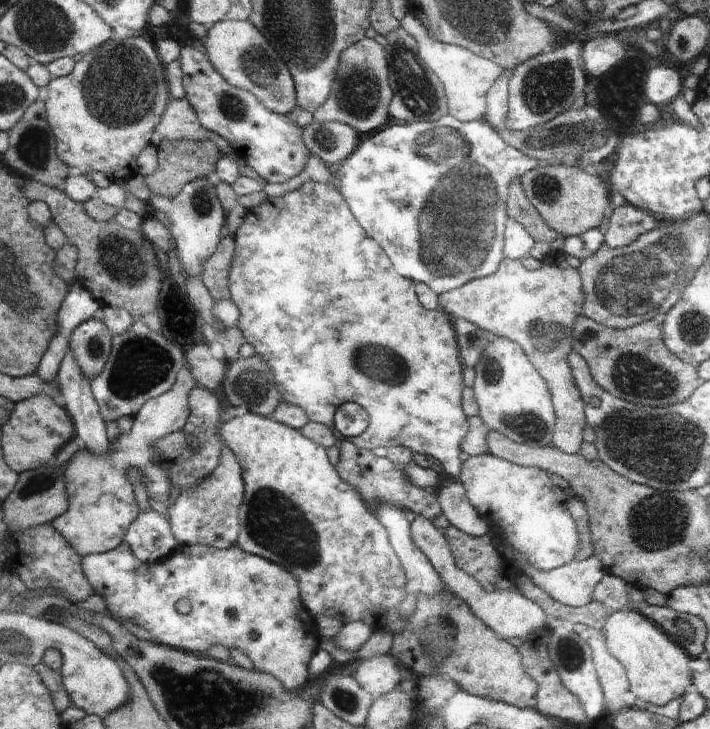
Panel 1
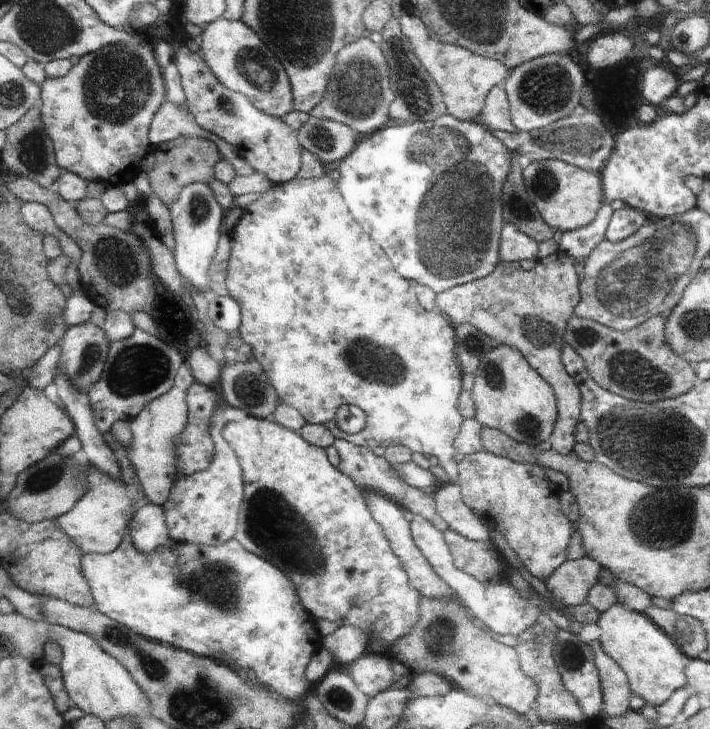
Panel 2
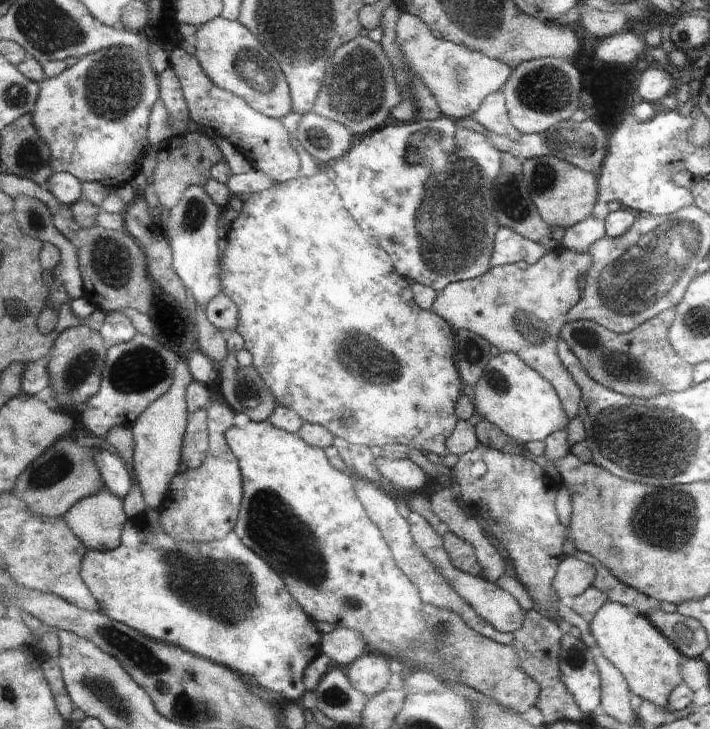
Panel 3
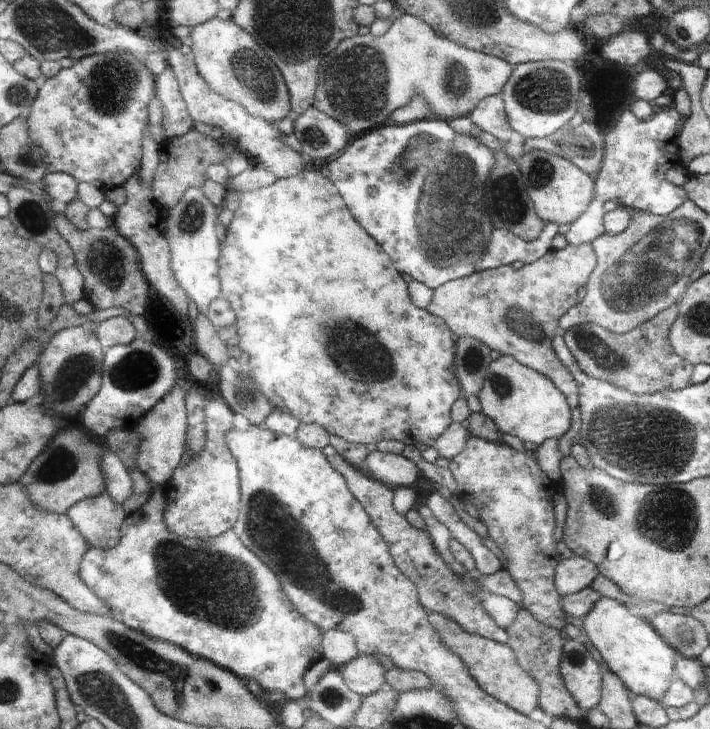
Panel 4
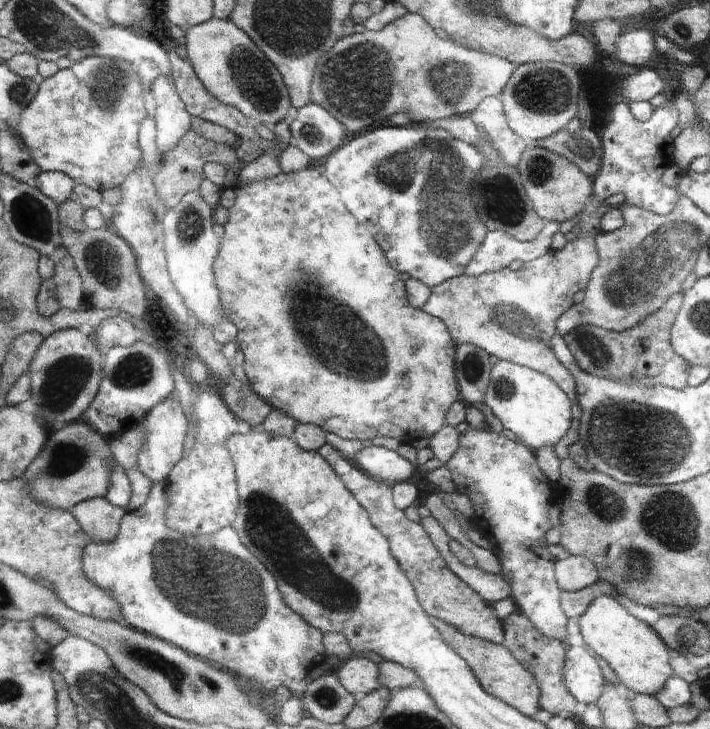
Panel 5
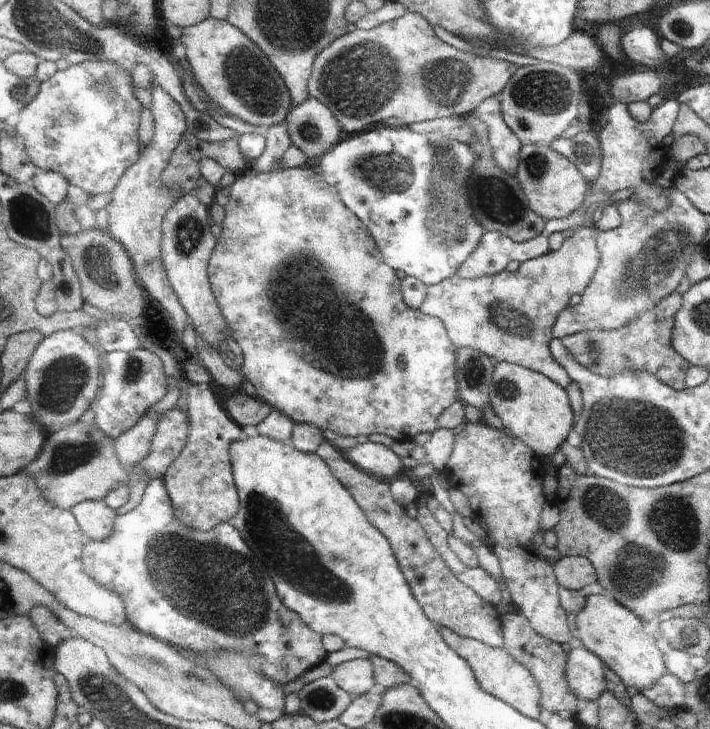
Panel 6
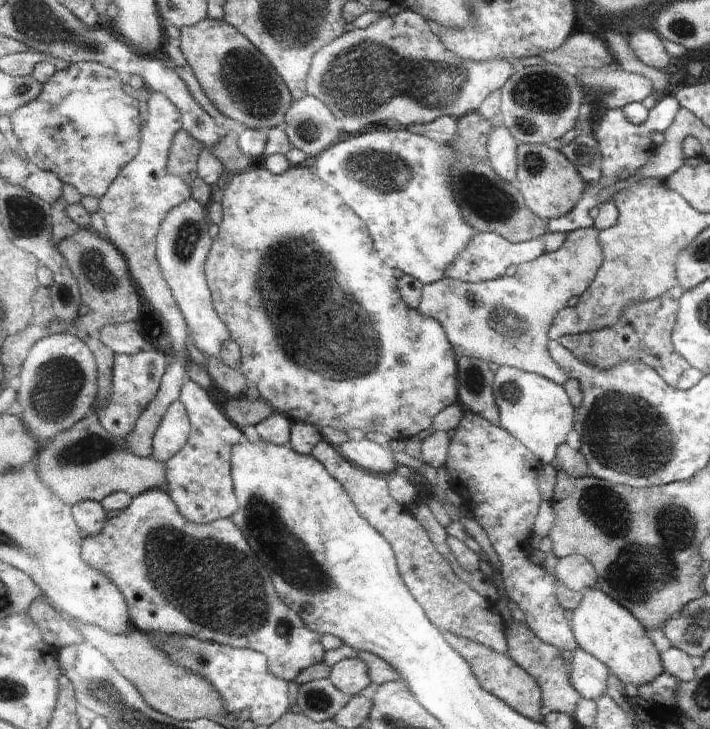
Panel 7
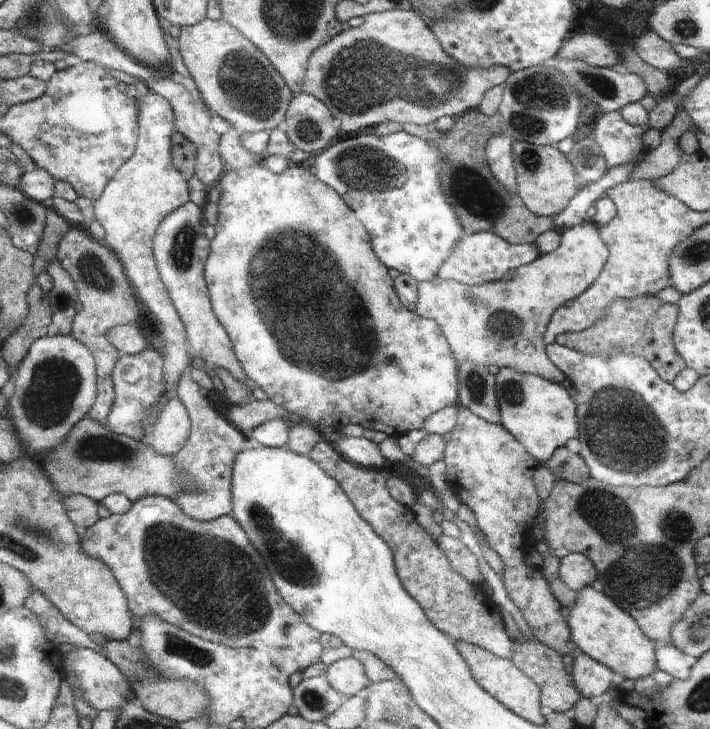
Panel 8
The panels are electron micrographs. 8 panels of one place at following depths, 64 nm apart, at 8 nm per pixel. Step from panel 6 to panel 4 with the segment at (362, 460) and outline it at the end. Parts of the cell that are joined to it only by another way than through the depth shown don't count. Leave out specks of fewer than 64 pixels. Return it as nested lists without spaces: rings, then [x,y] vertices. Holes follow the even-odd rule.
[[[380,450],[368,452],[366,460],[358,464],[358,467],[364,474],[396,487],[415,487],[418,478],[422,475],[419,468],[402,455],[397,456],[390,452],[380,452]]]

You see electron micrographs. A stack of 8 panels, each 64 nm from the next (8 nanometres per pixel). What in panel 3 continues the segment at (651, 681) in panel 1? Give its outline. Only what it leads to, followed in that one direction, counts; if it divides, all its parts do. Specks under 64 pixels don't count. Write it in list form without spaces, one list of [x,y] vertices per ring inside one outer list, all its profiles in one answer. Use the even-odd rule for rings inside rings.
[[[609,600],[594,614],[589,625],[599,653],[620,670],[630,692],[666,710],[670,692],[683,683],[676,647],[646,620],[646,616],[630,614],[626,606]]]

